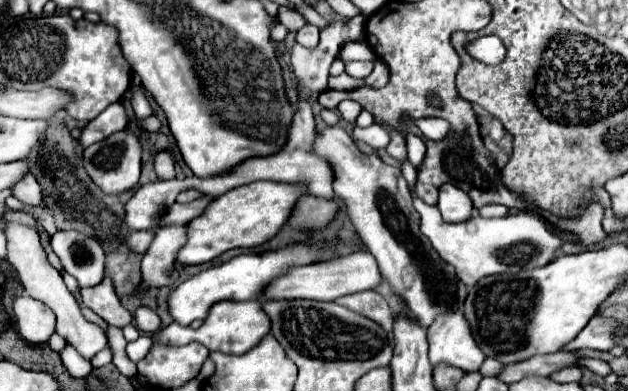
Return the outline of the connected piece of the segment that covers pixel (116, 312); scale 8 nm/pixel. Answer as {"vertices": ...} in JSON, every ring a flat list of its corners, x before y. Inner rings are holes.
{"vertices":[[104,277,98,287,82,289,82,303,98,313,108,325,126,327,132,321,132,315,122,307,120,299,116,297,114,283,110,277]]}

